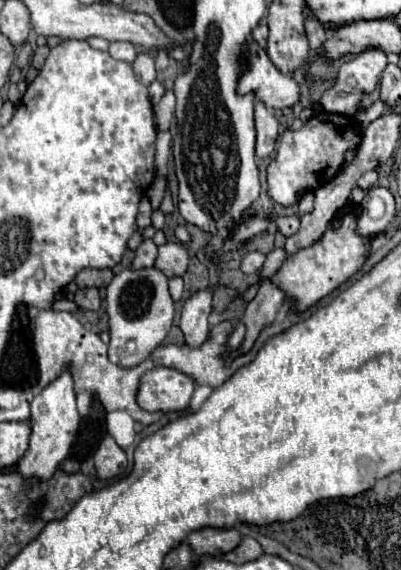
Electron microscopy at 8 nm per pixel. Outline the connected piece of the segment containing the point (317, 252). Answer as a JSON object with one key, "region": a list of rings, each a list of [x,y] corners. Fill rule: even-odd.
{"region":[[[359,207],[345,209],[345,213],[337,219],[337,229],[327,229],[323,239],[319,239],[313,247],[301,249],[293,257],[289,257],[273,275],[273,283],[279,285],[289,299],[293,299],[295,311],[305,311],[311,305],[315,305],[319,299],[327,297],[331,291],[335,291],[341,283],[345,283],[351,275],[355,275],[361,265],[365,263],[365,253],[369,247],[369,239],[355,233]]]}

